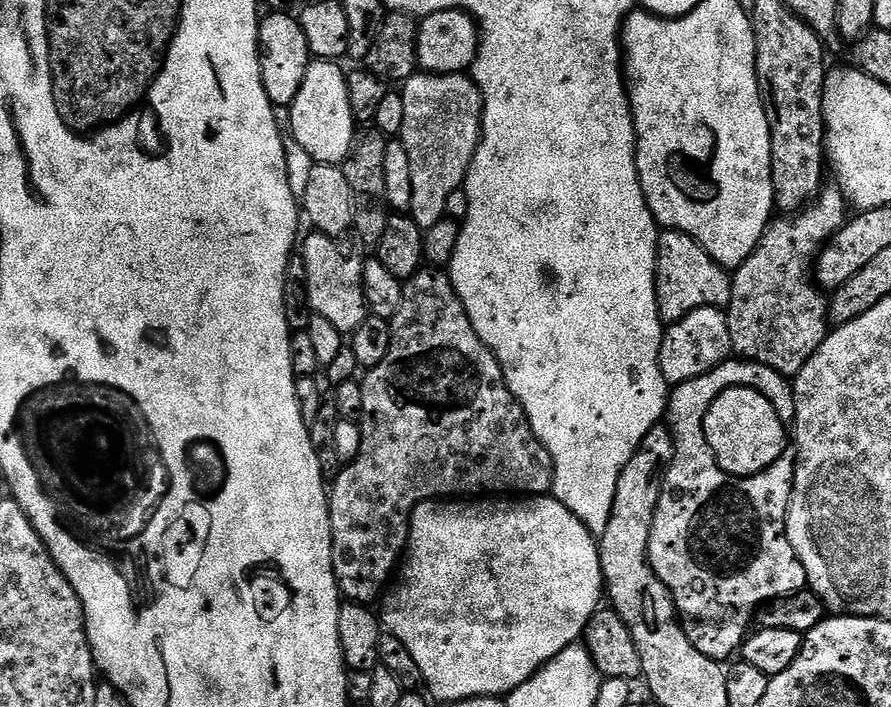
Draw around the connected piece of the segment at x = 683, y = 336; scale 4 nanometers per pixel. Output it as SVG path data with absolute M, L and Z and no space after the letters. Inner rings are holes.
M703 308L665 327L660 347L660 369L669 385L675 386L714 370L732 355L727 311L723 308Z

